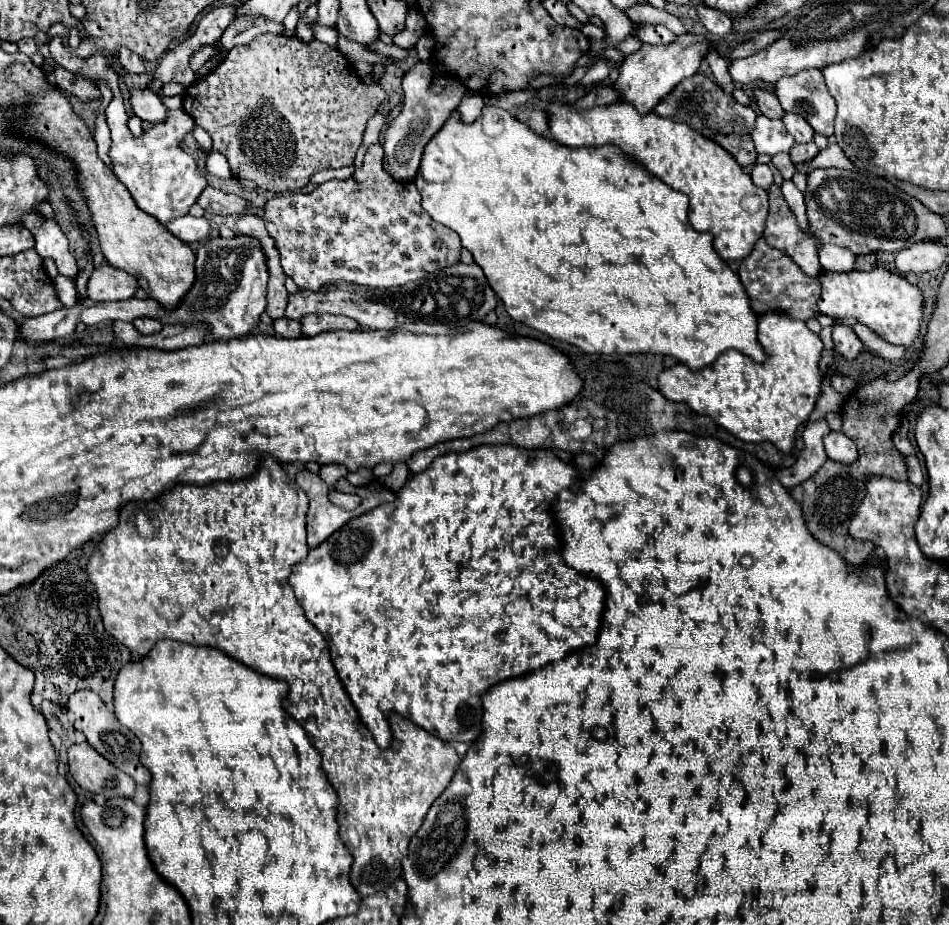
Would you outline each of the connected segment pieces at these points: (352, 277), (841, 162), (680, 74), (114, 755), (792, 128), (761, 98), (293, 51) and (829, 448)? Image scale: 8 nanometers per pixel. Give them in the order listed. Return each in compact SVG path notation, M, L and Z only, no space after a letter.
M374 143L368 147L366 155L364 155L364 163L360 169L356 169L352 173L350 179L346 181L328 181L328 183L322 183L322 185L316 185L312 191L308 193L294 193L294 195L280 195L280 197L274 197L272 201L266 203L266 227L268 227L268 233L274 237L276 241L276 247L278 247L278 253L280 253L280 263L282 263L282 269L288 277L294 279L294 283L300 287L300 289L310 289L310 291L318 291L322 285L332 285L336 281L348 281L348 283L356 283L356 285L368 285L368 287L396 287L396 285L406 285L410 281L416 281L420 277L424 277L426 273L434 273L436 269L442 269L446 265L452 265L460 259L460 239L454 231L450 231L450 227L442 225L442 223L436 223L434 219L430 219L430 215L426 215L426 211L422 211L422 197L418 195L418 189L416 185L410 181L410 183L398 183L394 181L384 169L382 169L382 159L384 159L384 151L382 151L382 143Z
M830 145L828 149L820 151L816 159L812 159L810 163L802 163L802 165L796 165L798 171L804 171L804 173L810 173L812 169L816 167L836 167L836 169L854 169L852 163L846 159L844 151L838 147L838 145Z
M686 33L678 37L672 45L642 45L638 51L624 57L624 67L620 65L620 75L612 85L618 91L618 103L630 103L640 115L648 115L660 103L660 99L664 99L678 83L696 73L702 57L708 53L710 47L712 45L708 43L708 39L696 33Z
M76 691L70 695L68 699L68 717L72 721L72 725L84 733L86 741L102 755L106 757L110 763L114 763L118 769L122 769L124 773L128 773L138 785L150 785L150 771L146 771L146 767L142 767L140 763L140 741L136 739L136 735L122 727L116 719L114 719L114 711L110 707L104 705L104 701L100 699L98 693L94 691Z
M786 113L784 115L784 125L788 129L788 133L794 137L796 143L808 143L808 141L814 141L814 129L806 123L806 119L802 119L800 115L796 113Z
M754 89L754 101L756 101L756 107L762 115L766 115L770 119L782 119L784 109L776 101L774 93L770 93L766 89Z
M266 33L266 35L258 35L248 45L230 49L224 63L220 63L214 71L210 71L200 81L186 87L186 91L184 91L184 111L188 115L192 115L192 119L194 119L194 123L198 127L204 127L210 133L212 149L226 155L226 159L230 163L230 171L232 171L232 175L236 179L250 179L260 189L274 191L274 193L286 193L286 191L298 191L298 189L306 187L308 177L312 173L318 173L322 169L340 169L340 167L352 165L352 161L356 157L356 151L362 145L362 135L364 135L364 129L366 129L366 121L378 111L378 107L382 105L384 99L386 99L386 93L382 91L382 87L364 85L358 79L358 75L354 73L354 67L350 67L348 59L344 55L338 55L336 51L332 51L328 45L324 45L324 43L316 41L316 39L310 41L310 43L304 43L304 41L296 39L296 37L280 37L280 35L274 35L274 33Z
M830 431L824 439L824 447L828 453L828 459L840 461L840 463L854 463L858 459L856 445L850 437L846 437L842 431Z

